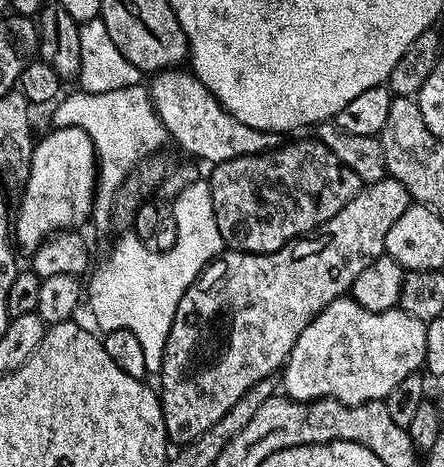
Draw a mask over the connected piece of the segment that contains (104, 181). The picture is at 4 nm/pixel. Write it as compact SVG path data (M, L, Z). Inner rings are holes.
M144 83L125 86L119 90L87 93L75 90L70 96L62 95L56 101L53 124L59 128L81 128L91 138L97 152L98 205L112 205L117 188L141 160L160 153L167 144L167 133Z

